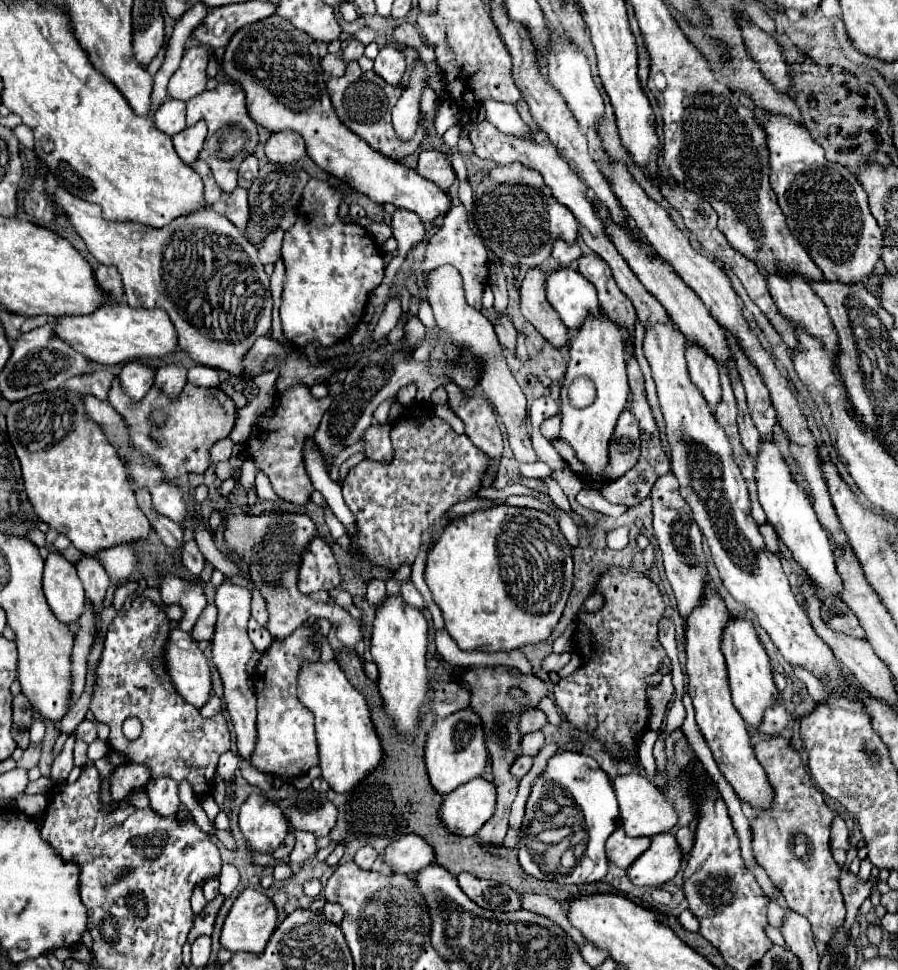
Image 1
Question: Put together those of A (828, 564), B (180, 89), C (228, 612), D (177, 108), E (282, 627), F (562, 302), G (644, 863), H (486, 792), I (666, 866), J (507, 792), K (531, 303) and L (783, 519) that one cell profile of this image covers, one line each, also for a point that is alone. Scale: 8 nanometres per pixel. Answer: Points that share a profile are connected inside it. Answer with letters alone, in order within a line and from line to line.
A L
B
C
D
E
F
G I
H
J
K

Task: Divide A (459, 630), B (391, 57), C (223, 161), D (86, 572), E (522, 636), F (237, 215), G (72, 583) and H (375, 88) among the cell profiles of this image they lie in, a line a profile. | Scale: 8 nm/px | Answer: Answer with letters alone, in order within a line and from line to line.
A E
B
C
D
F
G
H

